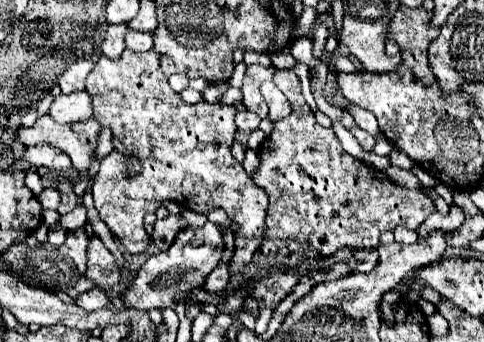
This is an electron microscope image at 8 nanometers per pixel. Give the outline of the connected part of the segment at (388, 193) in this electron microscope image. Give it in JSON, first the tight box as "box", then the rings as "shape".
{"box":[253,69,435,265],"shape":[[[291,69],[275,71],[273,81],[289,99],[293,111],[289,117],[277,119],[273,123],[271,135],[265,137],[265,141],[257,149],[261,165],[253,173],[253,181],[269,197],[269,209],[267,209],[267,217],[265,217],[265,233],[263,233],[263,243],[261,243],[261,253],[265,257],[273,257],[279,263],[283,261],[289,265],[299,263],[301,261],[299,241],[303,241],[303,237],[299,237],[299,235],[309,235],[307,239],[313,243],[323,241],[325,245],[335,245],[335,249],[343,249],[343,247],[375,249],[379,243],[379,235],[383,231],[393,231],[397,225],[417,231],[423,225],[423,221],[431,213],[435,213],[433,201],[423,191],[399,187],[383,171],[377,173],[374,167],[351,157],[341,147],[333,129],[321,127],[315,121],[305,97],[301,95],[299,79]]]}

